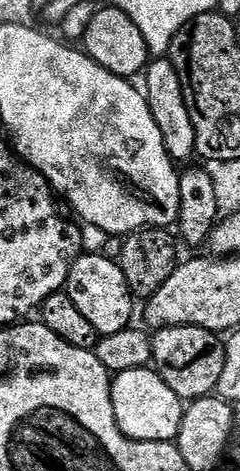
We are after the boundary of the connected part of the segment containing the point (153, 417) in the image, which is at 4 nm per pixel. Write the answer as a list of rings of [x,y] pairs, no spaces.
[[[153,367],[117,373],[110,385],[110,397],[116,422],[128,439],[177,441],[184,401],[171,390],[168,382],[158,377]]]

